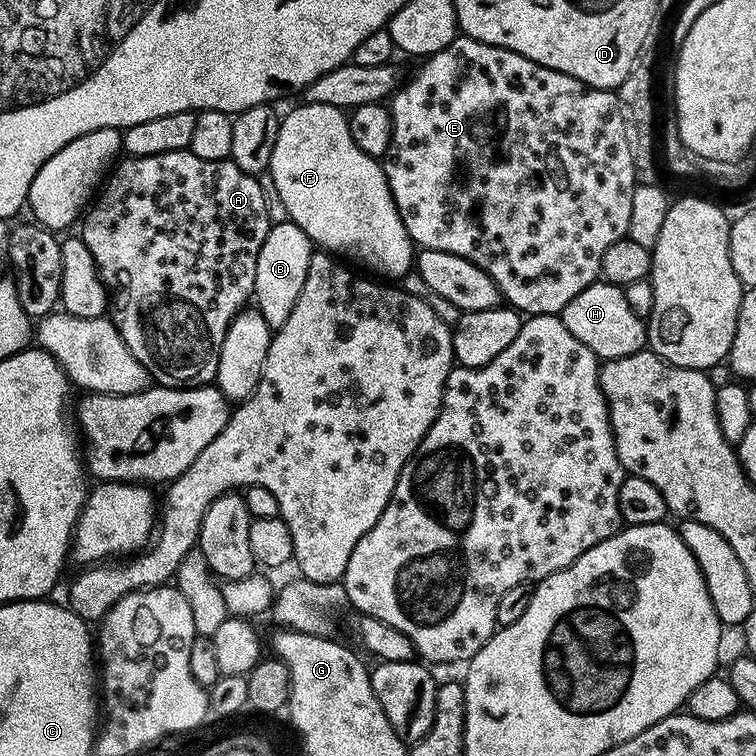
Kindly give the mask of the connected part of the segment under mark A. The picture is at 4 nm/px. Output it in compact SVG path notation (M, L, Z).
M174 150L170 154L153 156L128 156L113 167L102 191L85 211L82 217L83 224L82 239L94 258L99 276L109 289L120 288L110 296L110 319L116 324L130 353L142 364L149 377L157 385L166 388L202 388L211 385L216 379L218 354L222 354L226 330L232 319L244 311L254 296L254 270L258 266L258 250L262 250L262 242L266 242L266 234L270 227L266 198L262 194L259 179L242 170L231 158L207 160L198 158L198 154L187 150Z

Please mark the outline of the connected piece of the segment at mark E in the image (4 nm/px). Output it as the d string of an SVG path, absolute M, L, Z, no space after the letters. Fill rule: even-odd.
M463 34L457 35L450 46L438 50L421 64L424 65L408 81L405 79L390 97L392 140L382 160L392 197L398 206L398 214L413 245L421 249L446 250L446 254L458 254L474 262L486 270L486 274L490 274L501 297L521 314L555 316L563 312L570 298L578 298L586 286L597 283L602 254L606 254L614 242L628 236L634 190L638 181L634 158L630 158L630 145L626 142L626 126L619 95L612 90L589 88L581 80L522 58L522 54L471 40Z

